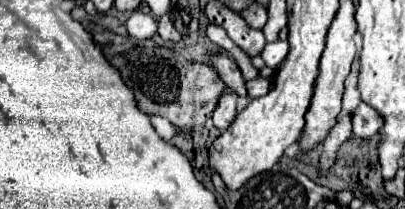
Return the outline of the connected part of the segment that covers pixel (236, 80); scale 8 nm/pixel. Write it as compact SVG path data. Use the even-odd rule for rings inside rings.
M210 54L210 60L212 60L216 72L220 74L220 78L226 82L226 86L228 86L232 92L236 92L238 96L246 98L246 96L248 96L248 92L246 92L246 82L244 82L242 72L240 72L240 68L236 66L236 62L234 62L230 56L226 56L226 54Z

